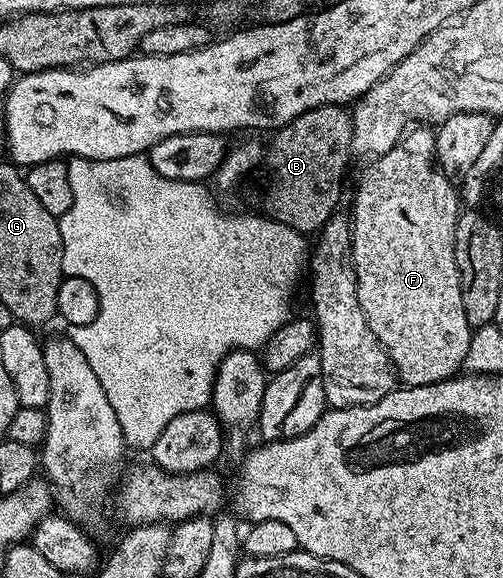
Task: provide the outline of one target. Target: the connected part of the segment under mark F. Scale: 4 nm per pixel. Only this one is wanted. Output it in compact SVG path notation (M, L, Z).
M429 126L406 131L387 154L370 159L366 164L369 165L357 180L351 219L359 306L363 306L375 338L379 338L393 361L402 385L414 388L449 380L465 368L474 333L467 322L467 310L463 310L461 275L455 258L455 226L463 211L458 189L455 186L453 189L454 181L437 162L437 137Z

